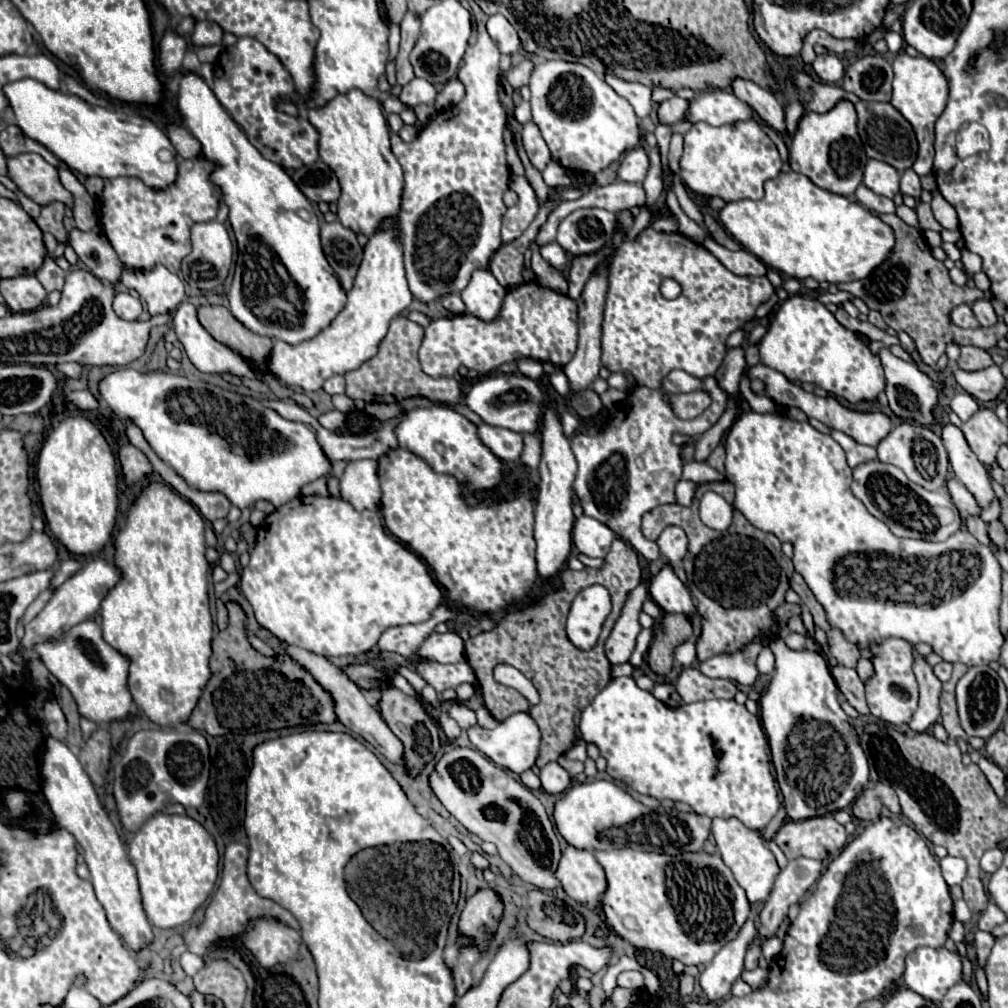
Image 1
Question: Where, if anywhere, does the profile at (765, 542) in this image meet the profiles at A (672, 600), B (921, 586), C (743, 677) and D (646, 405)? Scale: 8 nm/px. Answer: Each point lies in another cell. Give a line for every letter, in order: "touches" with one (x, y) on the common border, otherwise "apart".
A: touches (693, 600)
B: touches (757, 527)
C: touches (718, 655)
D: touches (643, 516)

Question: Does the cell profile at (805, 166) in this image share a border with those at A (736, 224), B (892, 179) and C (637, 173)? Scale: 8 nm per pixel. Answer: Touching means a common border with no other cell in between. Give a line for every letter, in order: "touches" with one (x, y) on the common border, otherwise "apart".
A: touches (821, 187)
B: touches (863, 170)
C: apart

